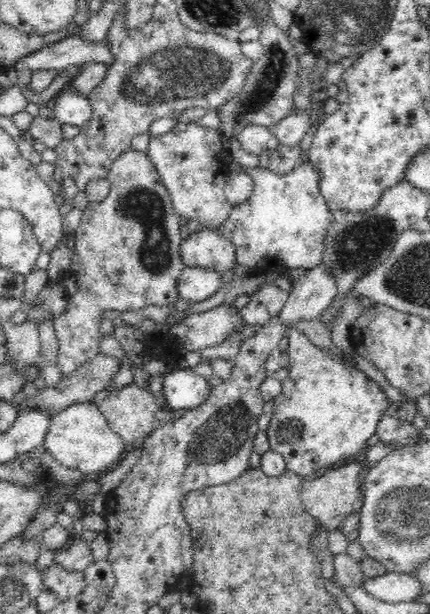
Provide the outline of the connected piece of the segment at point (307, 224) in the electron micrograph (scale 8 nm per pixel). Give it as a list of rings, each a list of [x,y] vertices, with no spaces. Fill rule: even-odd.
[[[230,159],[229,170],[245,171],[253,180],[251,197],[247,201],[243,201],[241,205],[233,206],[227,221],[219,228],[221,236],[227,238],[235,246],[236,263],[243,265],[250,272],[256,270],[261,274],[267,274],[269,271],[285,273],[289,267],[306,270],[318,267],[324,252],[329,225],[333,225],[333,221],[335,221],[335,212],[329,208],[327,201],[321,196],[319,174],[317,174],[313,163],[306,161],[285,175],[275,175],[269,169],[261,169],[259,166],[245,168]]]

